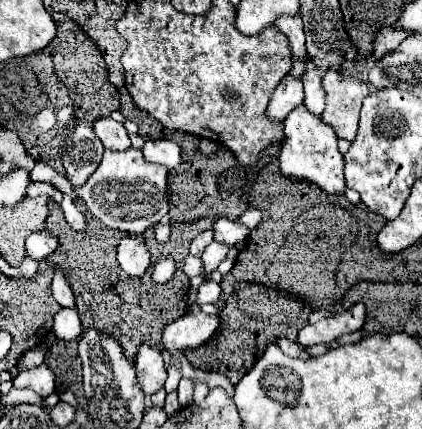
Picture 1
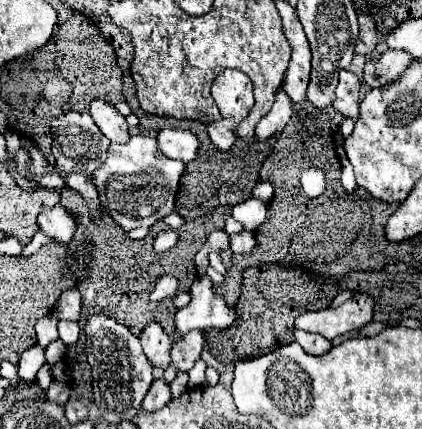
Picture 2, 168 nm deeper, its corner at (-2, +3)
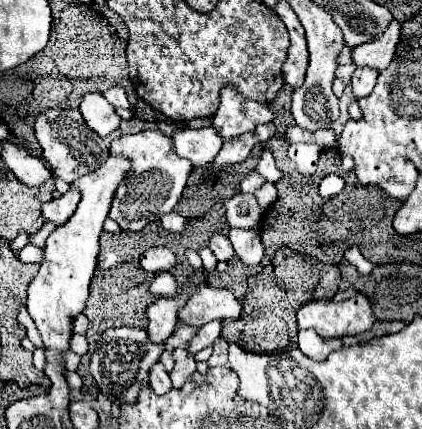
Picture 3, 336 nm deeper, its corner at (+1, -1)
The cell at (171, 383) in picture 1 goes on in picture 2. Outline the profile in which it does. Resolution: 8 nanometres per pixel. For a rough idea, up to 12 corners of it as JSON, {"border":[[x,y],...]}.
{"border":[[194,329],[172,347],[178,371],[190,371],[206,345],[206,331]]}

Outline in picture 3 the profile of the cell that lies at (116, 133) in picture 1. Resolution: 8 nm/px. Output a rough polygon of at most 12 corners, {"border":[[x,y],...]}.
{"border":[[87,93],[79,107],[85,123],[107,137],[121,117],[101,93]]}

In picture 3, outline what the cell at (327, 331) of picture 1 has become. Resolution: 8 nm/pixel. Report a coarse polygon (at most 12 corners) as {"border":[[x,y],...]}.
{"border":[[361,293],[341,303],[313,301],[299,329],[323,339],[365,333],[375,321]]}

